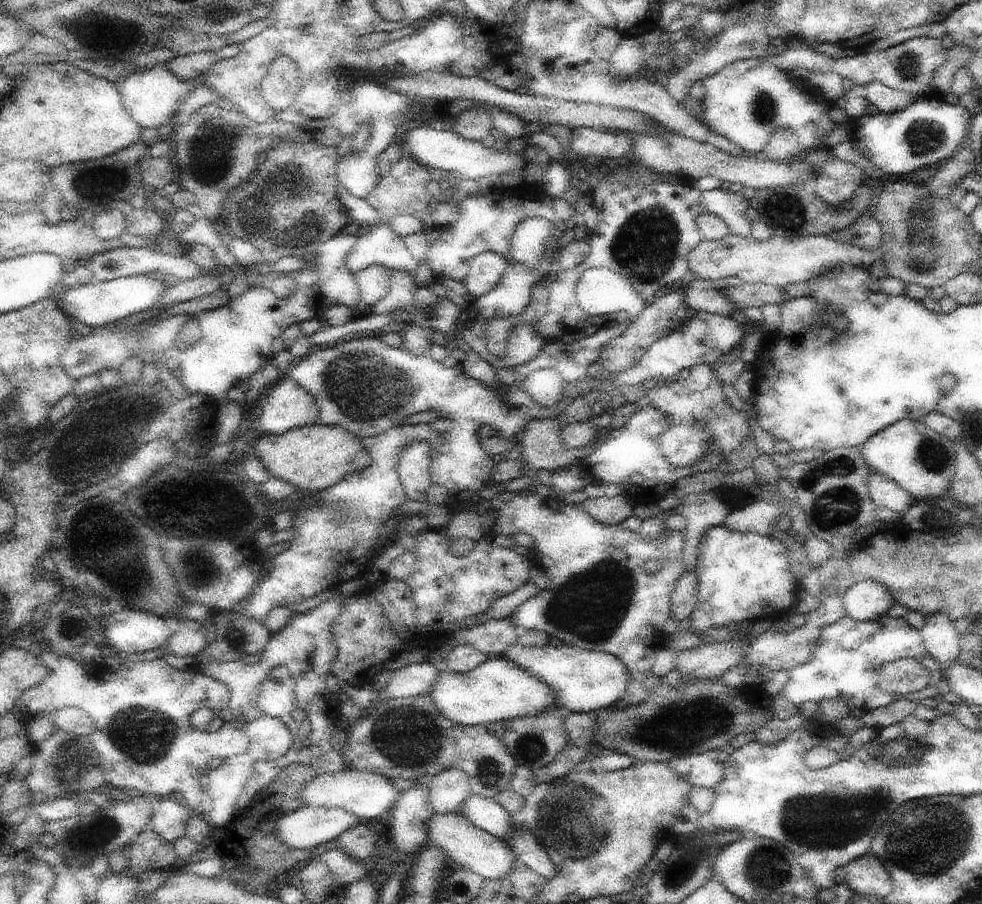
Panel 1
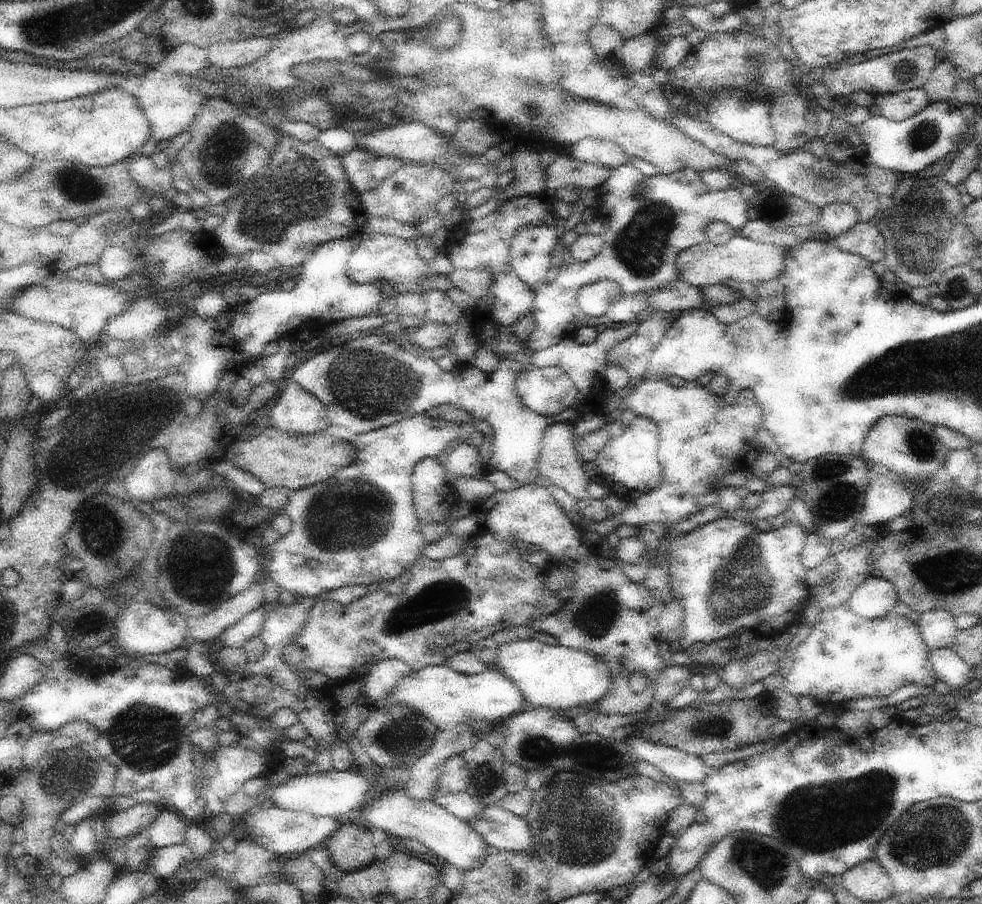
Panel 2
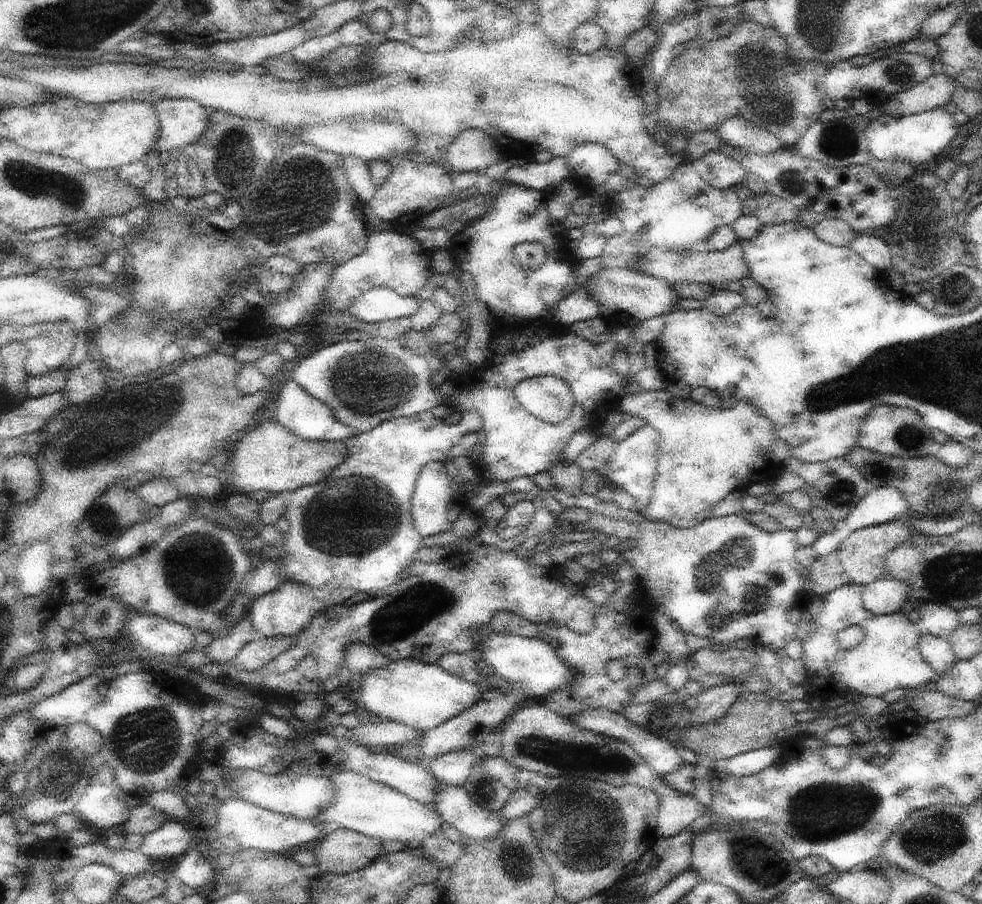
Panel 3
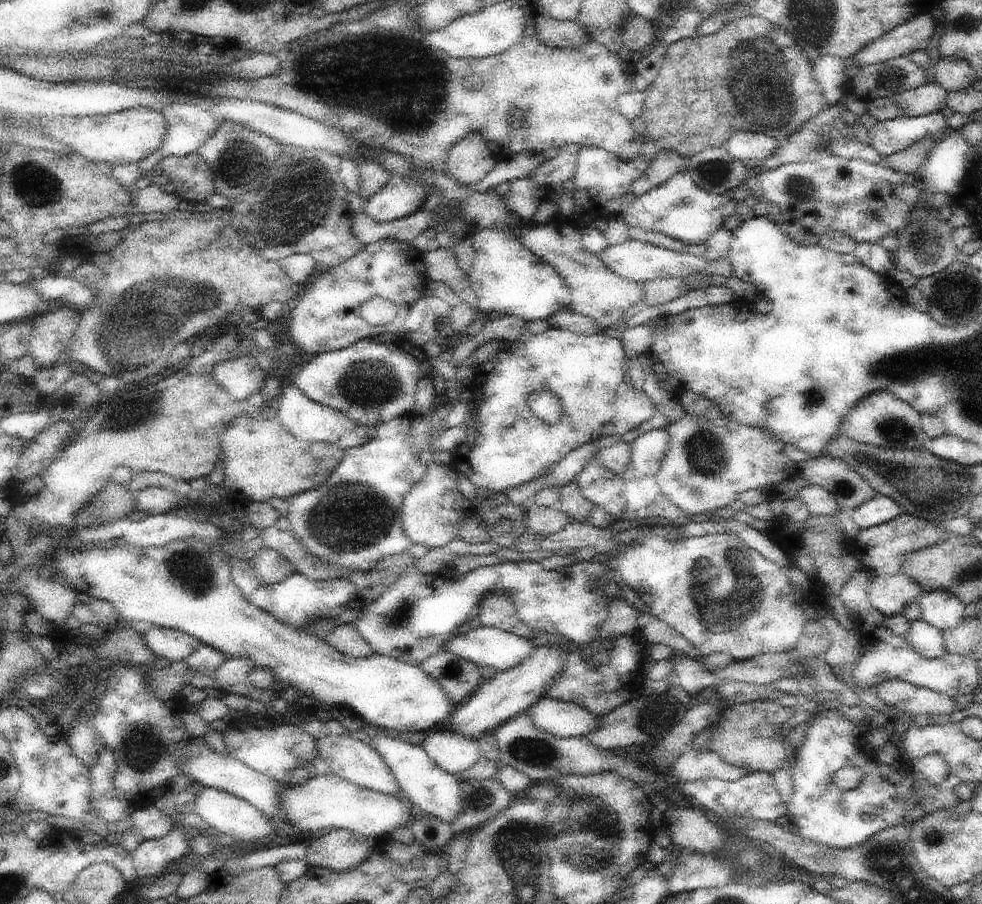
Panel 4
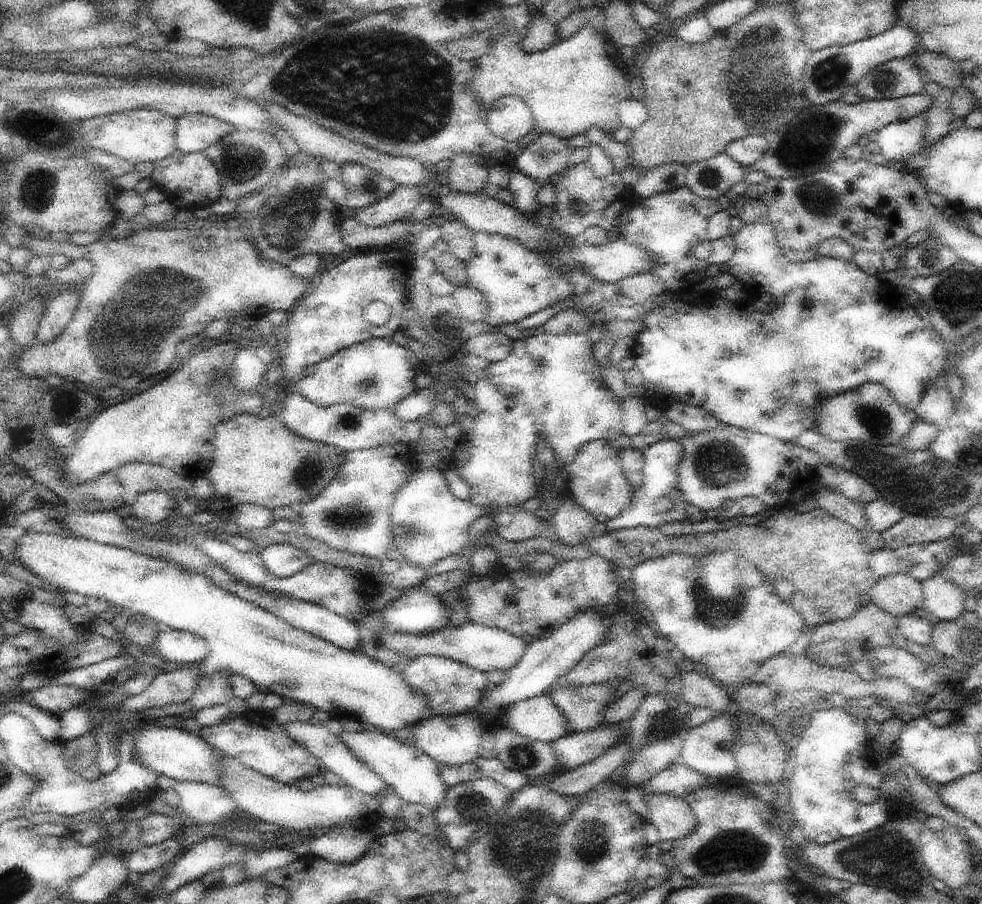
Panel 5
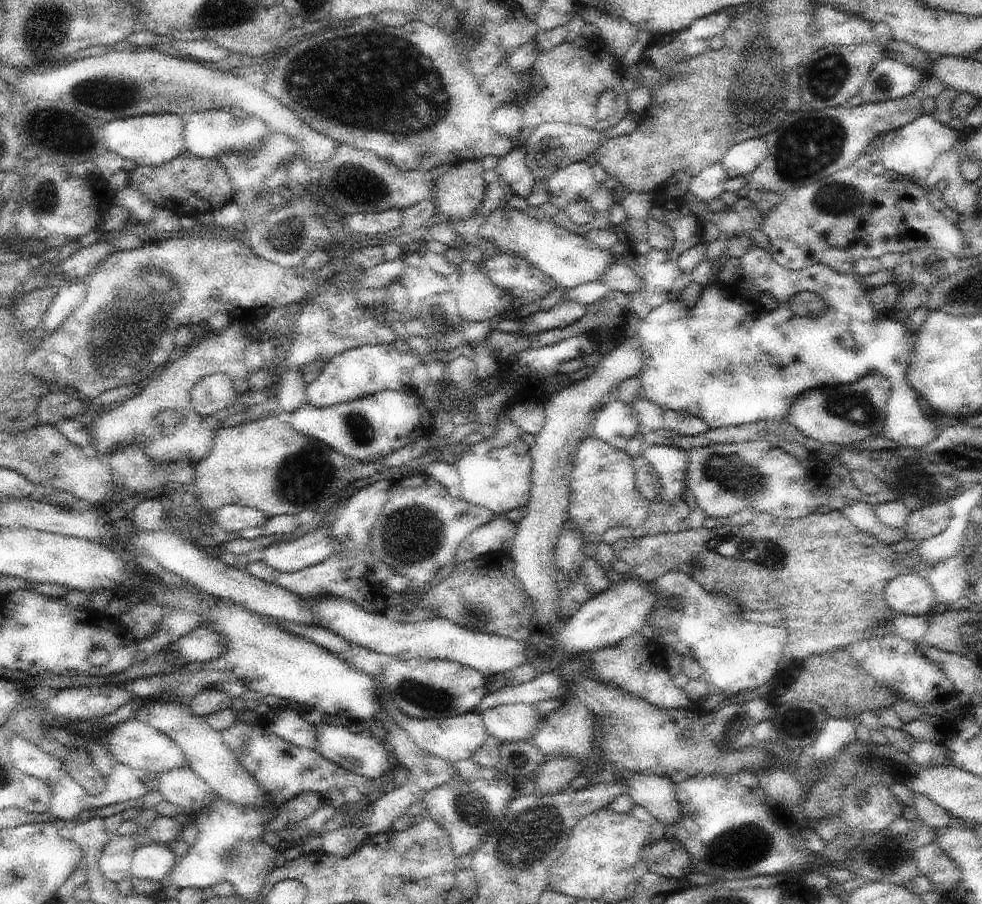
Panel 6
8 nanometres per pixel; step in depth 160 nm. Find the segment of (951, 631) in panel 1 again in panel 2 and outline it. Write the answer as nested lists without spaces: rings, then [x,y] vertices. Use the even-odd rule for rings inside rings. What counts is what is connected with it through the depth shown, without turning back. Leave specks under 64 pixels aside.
[[[943,608],[922,613],[917,625],[929,650],[951,647],[959,631],[956,617]]]

